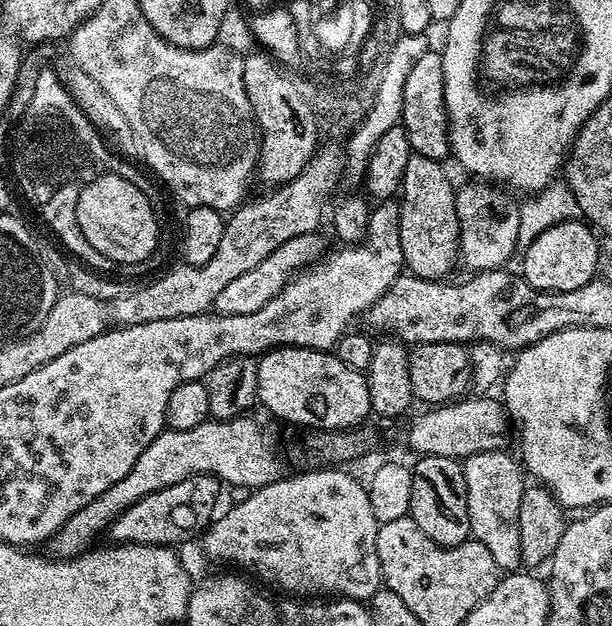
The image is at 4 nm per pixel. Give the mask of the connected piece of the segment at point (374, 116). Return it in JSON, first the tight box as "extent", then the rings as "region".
{"extent":[344,35,428,178],"region":[[[399,35],[396,46],[392,46],[392,54],[388,54],[388,62],[384,66],[384,74],[380,74],[380,90],[376,90],[376,98],[368,110],[366,119],[360,122],[360,126],[345,141],[344,144],[344,168],[347,173],[358,178],[365,177],[366,164],[374,153],[376,142],[380,142],[380,137],[392,126],[402,123],[402,111],[404,110],[404,82],[408,79],[408,74],[412,71],[421,56],[428,51],[426,44],[427,37]]]}

